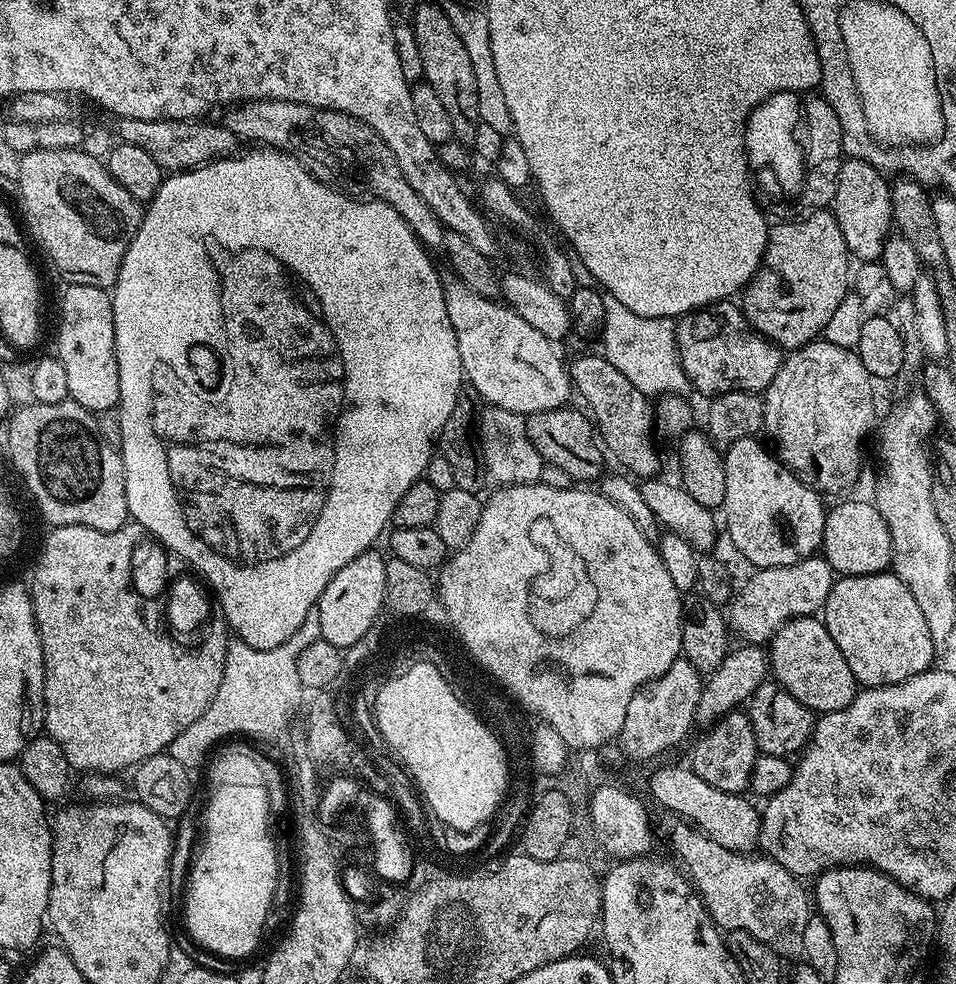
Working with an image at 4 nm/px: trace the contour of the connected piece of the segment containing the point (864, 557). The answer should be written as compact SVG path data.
M844 500L827 509L824 517L822 556L832 571L840 576L869 576L883 572L892 562L890 530L878 514L875 503L864 500Z

